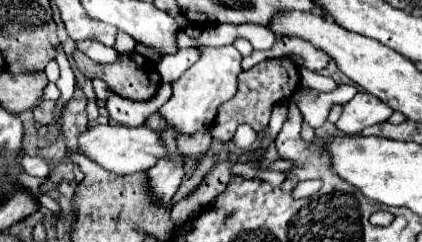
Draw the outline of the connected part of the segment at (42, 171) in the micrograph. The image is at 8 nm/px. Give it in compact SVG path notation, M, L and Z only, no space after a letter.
M23 154L23 156L19 156L19 166L23 166L23 172L25 172L25 174L37 176L37 178L41 178L41 180L49 178L49 174L51 174L49 160L43 158L43 156L29 156L29 154Z

